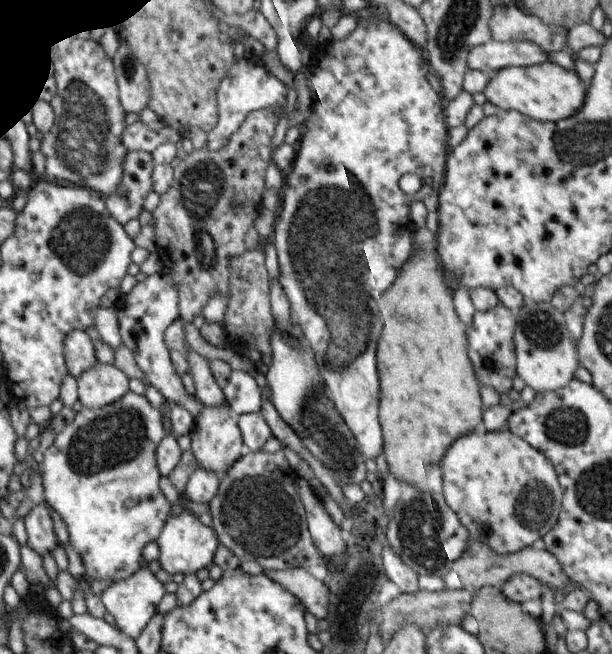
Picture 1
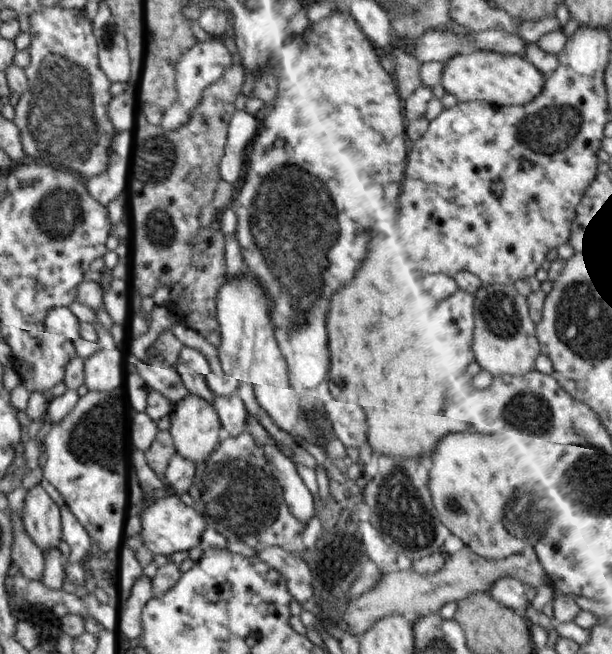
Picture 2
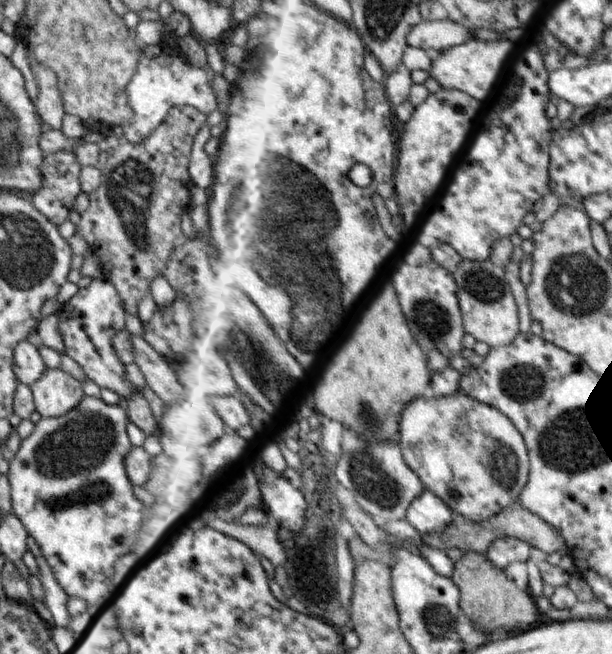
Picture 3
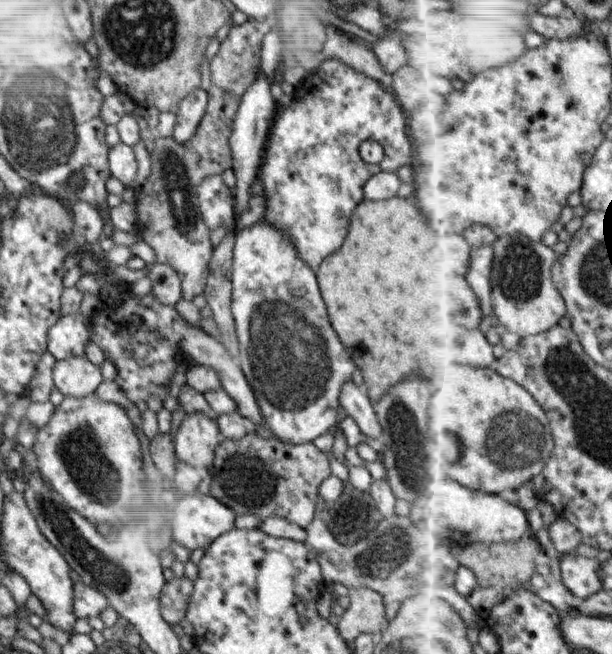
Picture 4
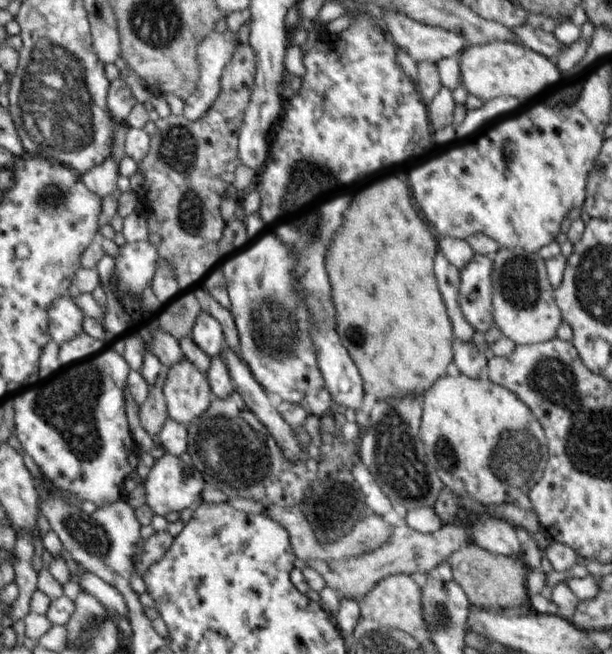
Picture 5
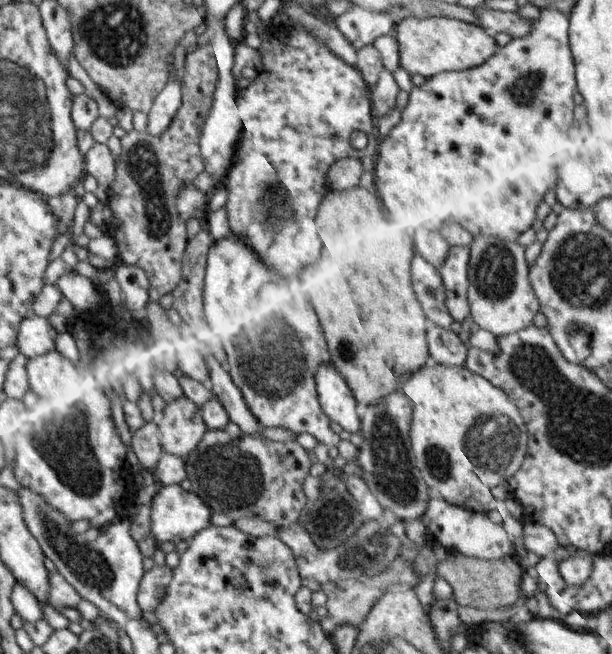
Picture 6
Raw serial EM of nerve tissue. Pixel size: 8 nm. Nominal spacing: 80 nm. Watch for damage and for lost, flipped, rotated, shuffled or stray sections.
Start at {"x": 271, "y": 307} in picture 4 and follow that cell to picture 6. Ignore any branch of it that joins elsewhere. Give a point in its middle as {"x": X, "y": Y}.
{"x": 273, "y": 342}

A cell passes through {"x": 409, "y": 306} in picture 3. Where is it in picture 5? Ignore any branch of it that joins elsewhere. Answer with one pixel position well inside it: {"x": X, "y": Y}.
{"x": 476, "y": 280}

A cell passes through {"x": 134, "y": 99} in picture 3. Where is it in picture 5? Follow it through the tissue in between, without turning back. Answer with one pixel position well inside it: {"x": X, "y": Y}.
{"x": 215, "y": 51}

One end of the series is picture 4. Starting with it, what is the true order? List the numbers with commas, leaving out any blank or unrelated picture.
4, 6, 5, 2, 1, 3

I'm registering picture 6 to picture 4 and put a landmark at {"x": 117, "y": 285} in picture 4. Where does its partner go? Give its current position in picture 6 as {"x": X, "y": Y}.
{"x": 94, "y": 285}

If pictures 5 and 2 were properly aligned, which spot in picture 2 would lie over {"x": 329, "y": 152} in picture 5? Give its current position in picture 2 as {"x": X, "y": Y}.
{"x": 313, "y": 166}

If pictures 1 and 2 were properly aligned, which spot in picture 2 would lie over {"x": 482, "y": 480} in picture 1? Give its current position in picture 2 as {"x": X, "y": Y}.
{"x": 470, "y": 488}

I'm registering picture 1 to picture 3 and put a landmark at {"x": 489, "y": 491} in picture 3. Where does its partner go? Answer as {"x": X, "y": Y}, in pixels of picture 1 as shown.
{"x": 516, "y": 530}

